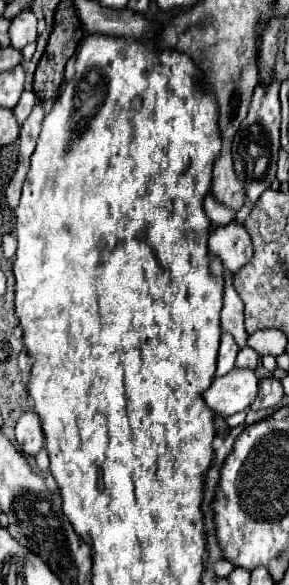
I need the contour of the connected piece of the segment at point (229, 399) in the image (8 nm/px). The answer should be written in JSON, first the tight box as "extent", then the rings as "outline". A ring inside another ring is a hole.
{"extent":[203,368,257,416],"outline":[[[233,368],[229,374],[219,376],[203,392],[205,404],[219,416],[233,416],[247,410],[257,396],[257,378],[253,370]]]}

